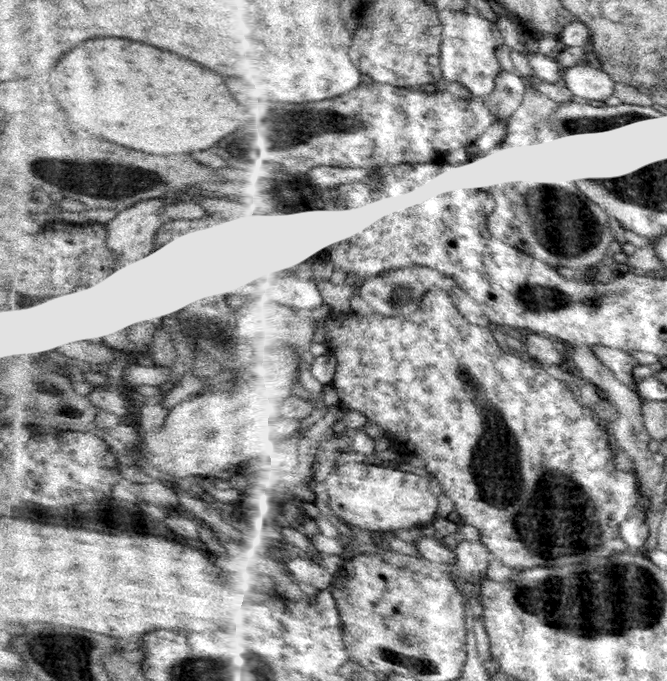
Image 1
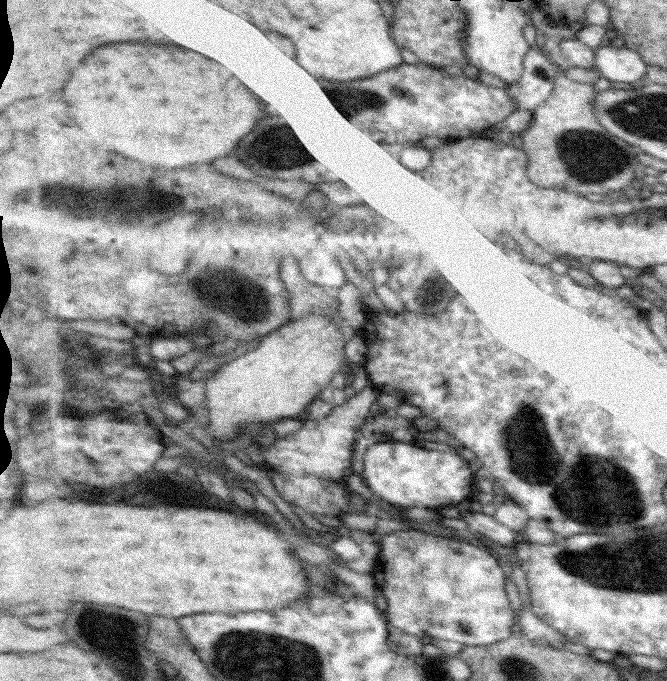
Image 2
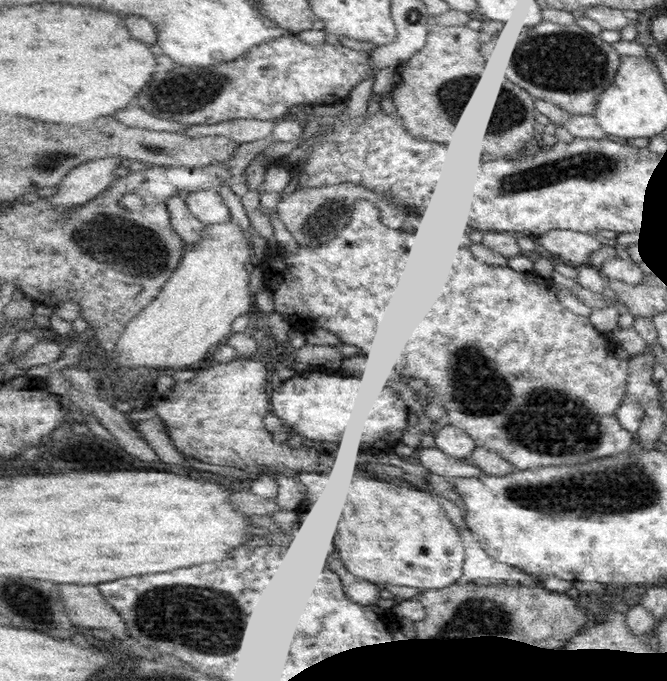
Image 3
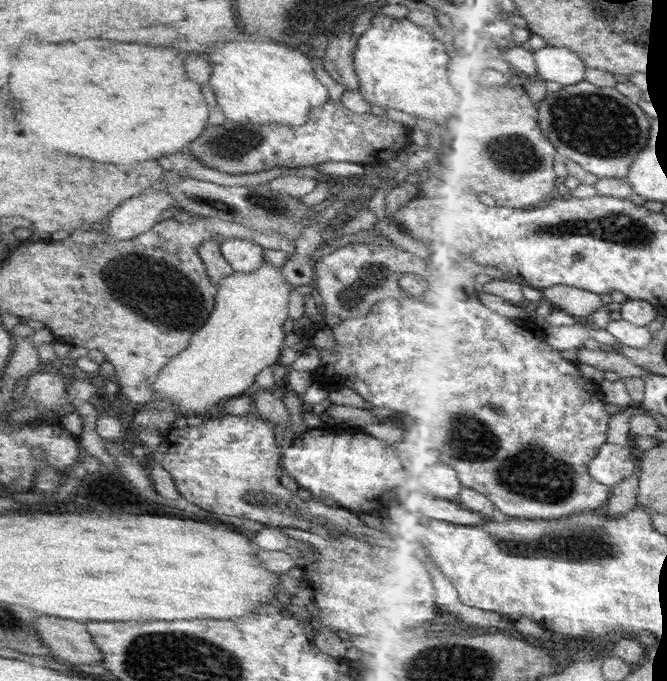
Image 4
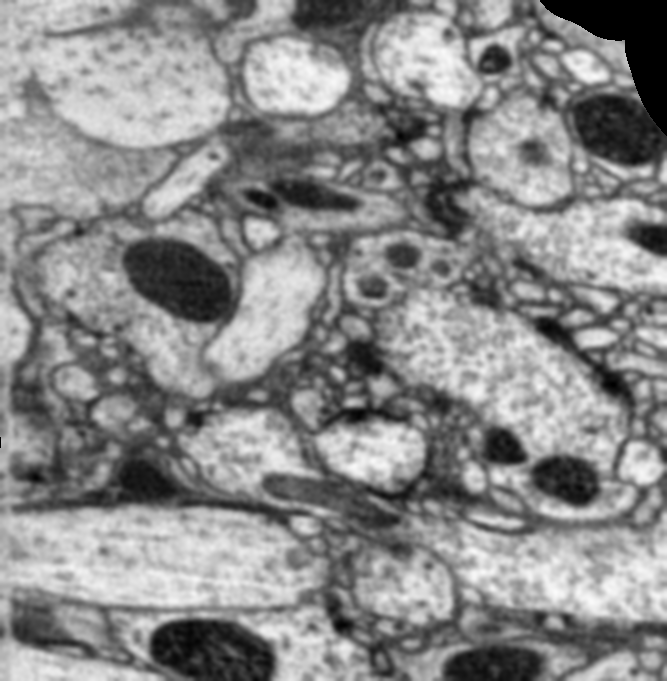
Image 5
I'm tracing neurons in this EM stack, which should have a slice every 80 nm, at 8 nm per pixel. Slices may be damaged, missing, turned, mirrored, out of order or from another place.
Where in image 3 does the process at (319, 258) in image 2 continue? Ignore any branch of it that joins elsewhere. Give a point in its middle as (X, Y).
(207, 206)

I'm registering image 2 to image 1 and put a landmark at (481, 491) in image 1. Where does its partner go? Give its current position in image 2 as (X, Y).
(514, 465)

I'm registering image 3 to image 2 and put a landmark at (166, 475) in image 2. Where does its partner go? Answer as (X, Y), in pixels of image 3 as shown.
(71, 441)

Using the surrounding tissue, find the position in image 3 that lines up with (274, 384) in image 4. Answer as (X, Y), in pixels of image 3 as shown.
(251, 328)

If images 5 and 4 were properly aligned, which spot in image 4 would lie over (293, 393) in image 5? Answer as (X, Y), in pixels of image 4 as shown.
(266, 406)

